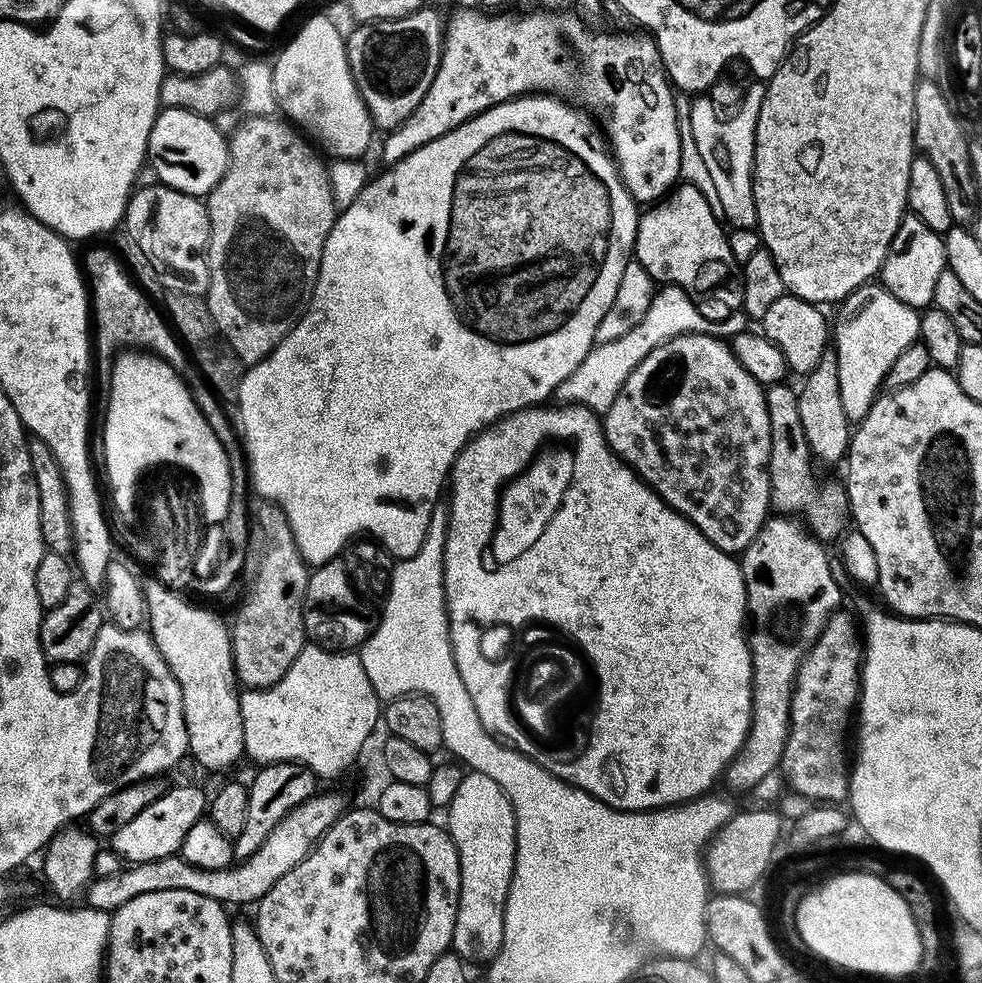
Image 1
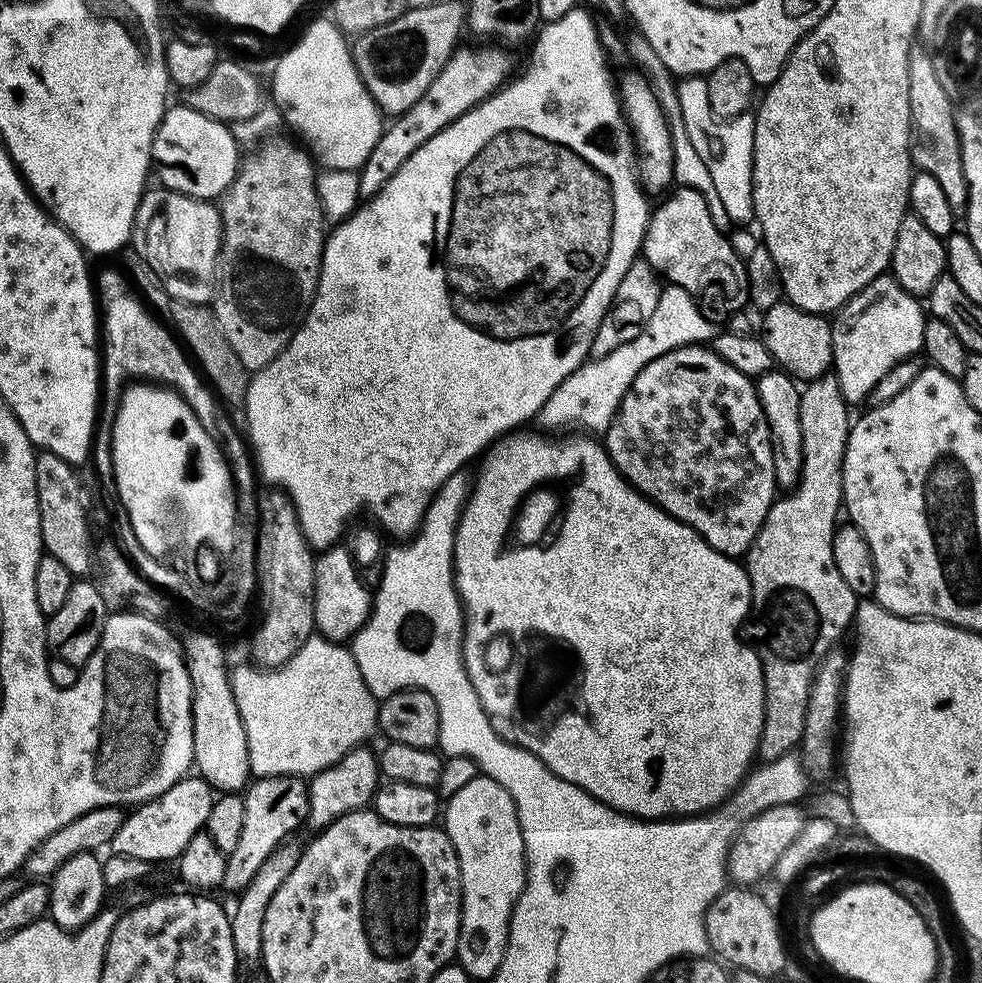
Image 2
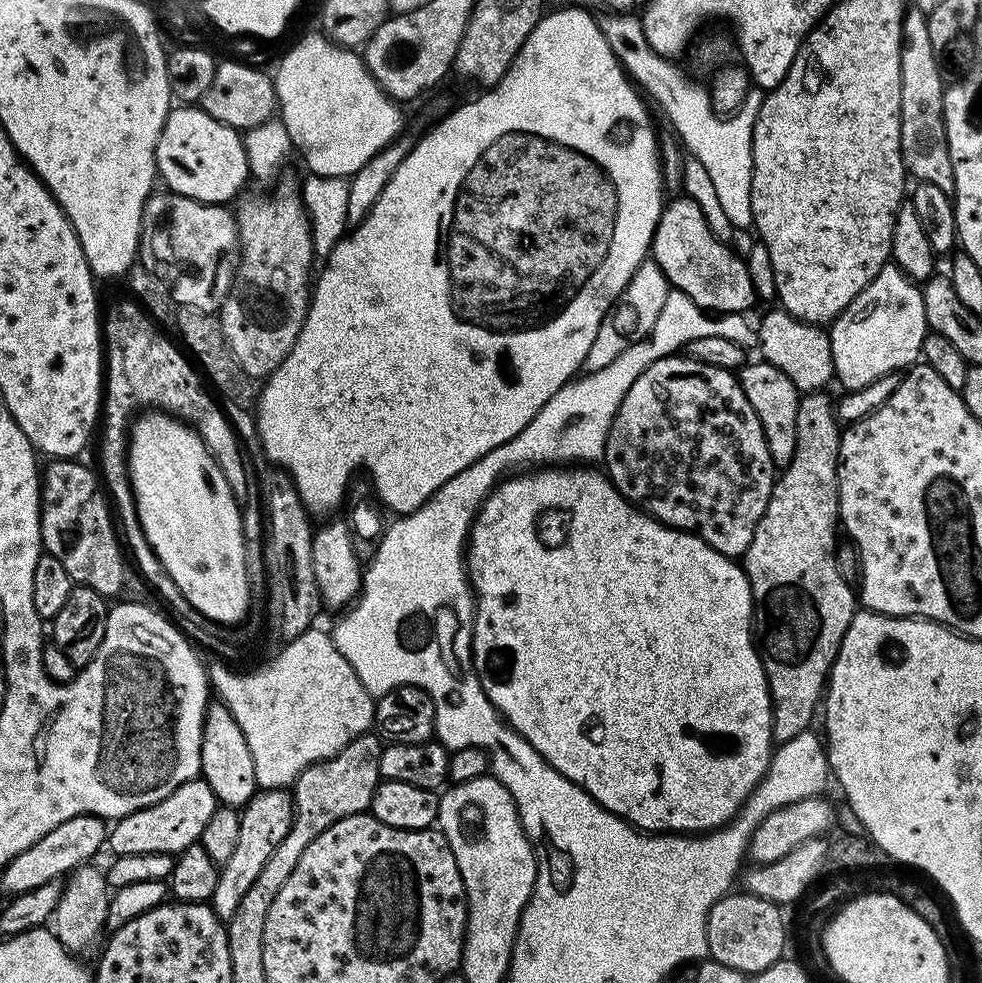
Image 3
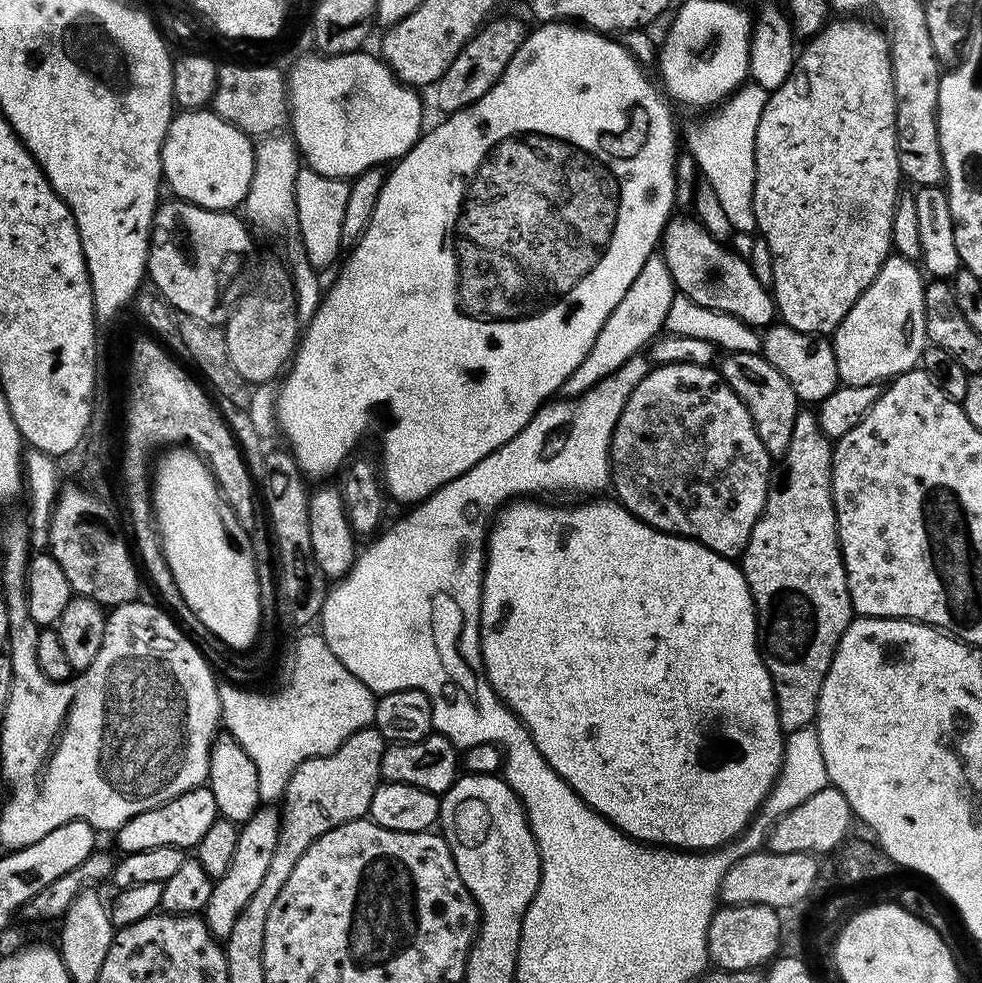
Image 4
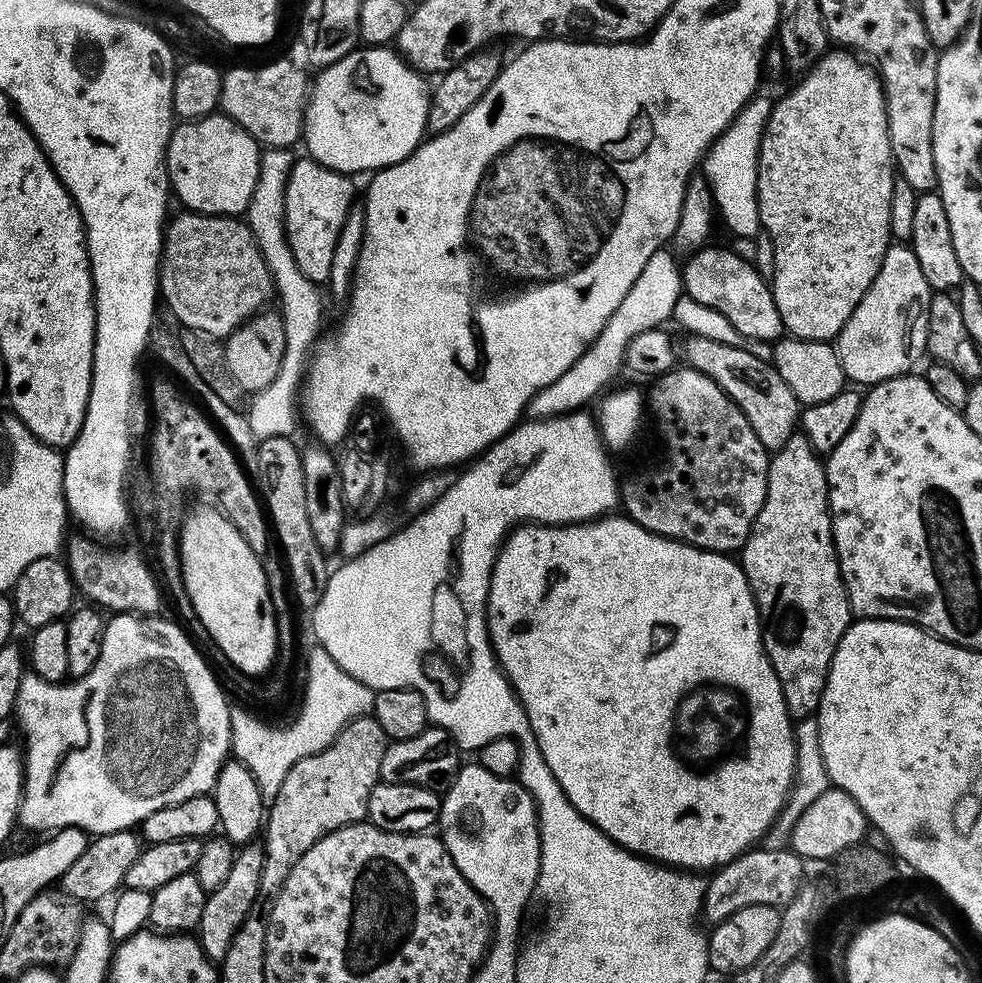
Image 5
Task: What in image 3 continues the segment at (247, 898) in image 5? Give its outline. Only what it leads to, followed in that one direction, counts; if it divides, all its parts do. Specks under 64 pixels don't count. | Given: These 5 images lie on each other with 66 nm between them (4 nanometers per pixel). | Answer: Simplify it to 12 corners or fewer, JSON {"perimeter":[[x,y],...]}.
{"perimeter":[[260,788],[240,812],[230,862],[210,901],[234,914],[278,842],[290,834],[288,788]]}

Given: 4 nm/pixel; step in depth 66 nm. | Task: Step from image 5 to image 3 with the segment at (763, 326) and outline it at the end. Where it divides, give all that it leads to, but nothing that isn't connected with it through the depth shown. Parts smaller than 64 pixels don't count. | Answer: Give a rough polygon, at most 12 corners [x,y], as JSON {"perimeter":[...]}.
{"perimeter":[[699,202],[665,203],[651,259],[705,312],[747,313],[747,263]]}

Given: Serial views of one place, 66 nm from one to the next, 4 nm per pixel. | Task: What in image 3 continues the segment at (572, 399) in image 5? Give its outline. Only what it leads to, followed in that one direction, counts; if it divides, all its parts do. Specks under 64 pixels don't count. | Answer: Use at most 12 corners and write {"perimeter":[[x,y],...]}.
{"perimeter":[[645,258],[602,318],[584,372],[654,330],[670,285]]}

